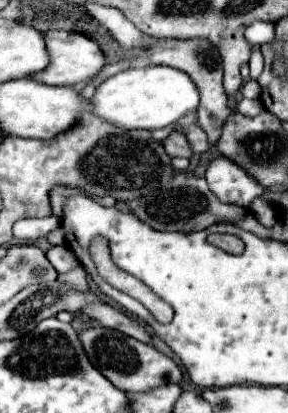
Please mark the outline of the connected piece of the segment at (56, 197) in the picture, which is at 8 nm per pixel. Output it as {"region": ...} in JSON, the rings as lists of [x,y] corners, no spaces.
{"region":[[[57,187],[53,193],[51,193],[51,207],[53,207],[53,213],[57,217],[63,215],[63,197],[71,197],[71,195],[77,195],[81,193],[79,189],[69,189],[69,187]]]}

